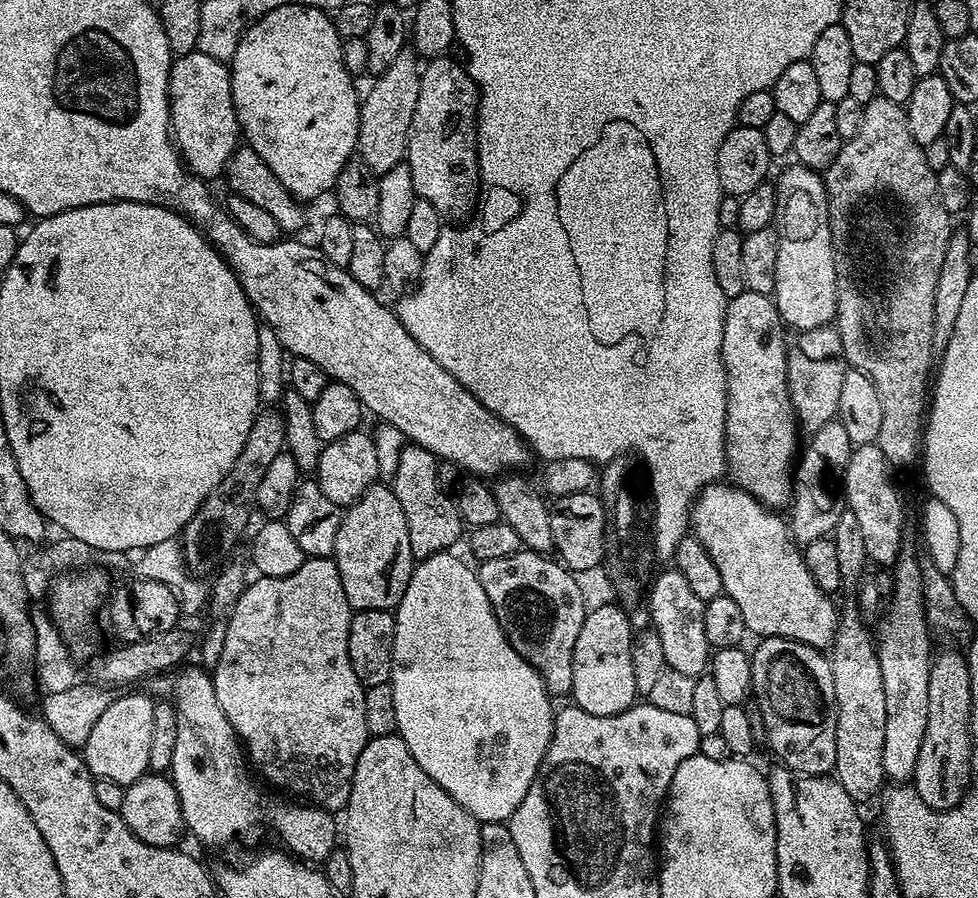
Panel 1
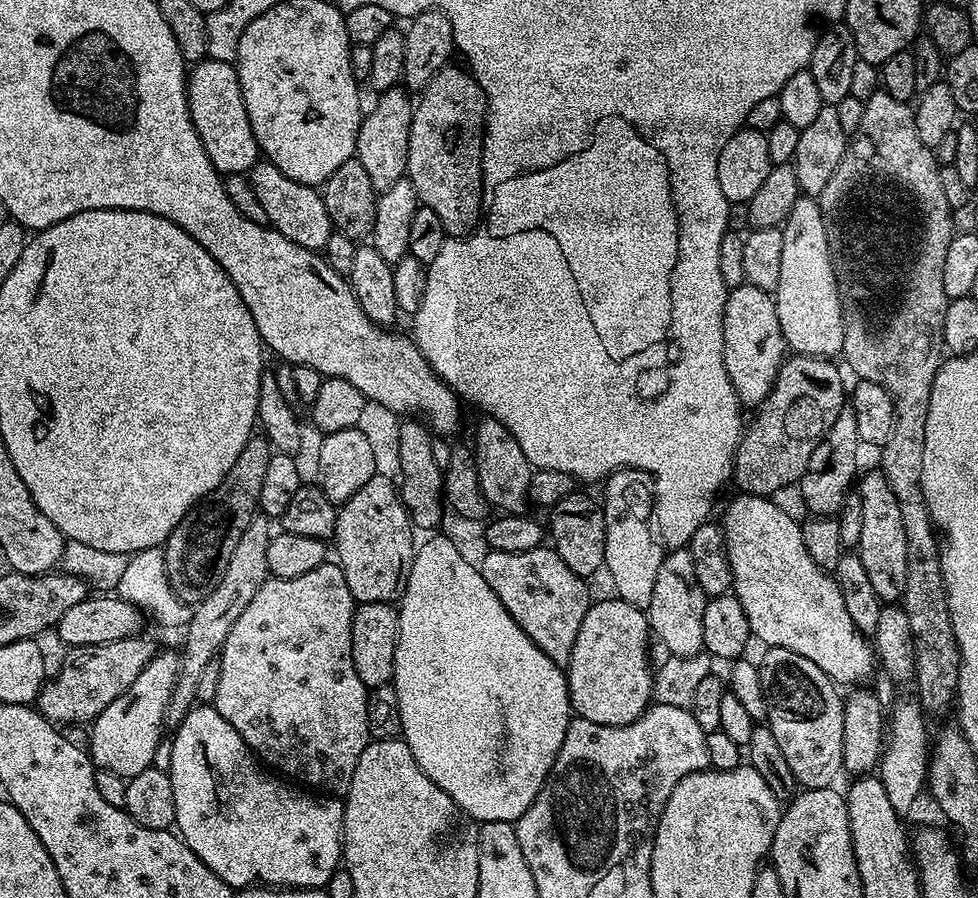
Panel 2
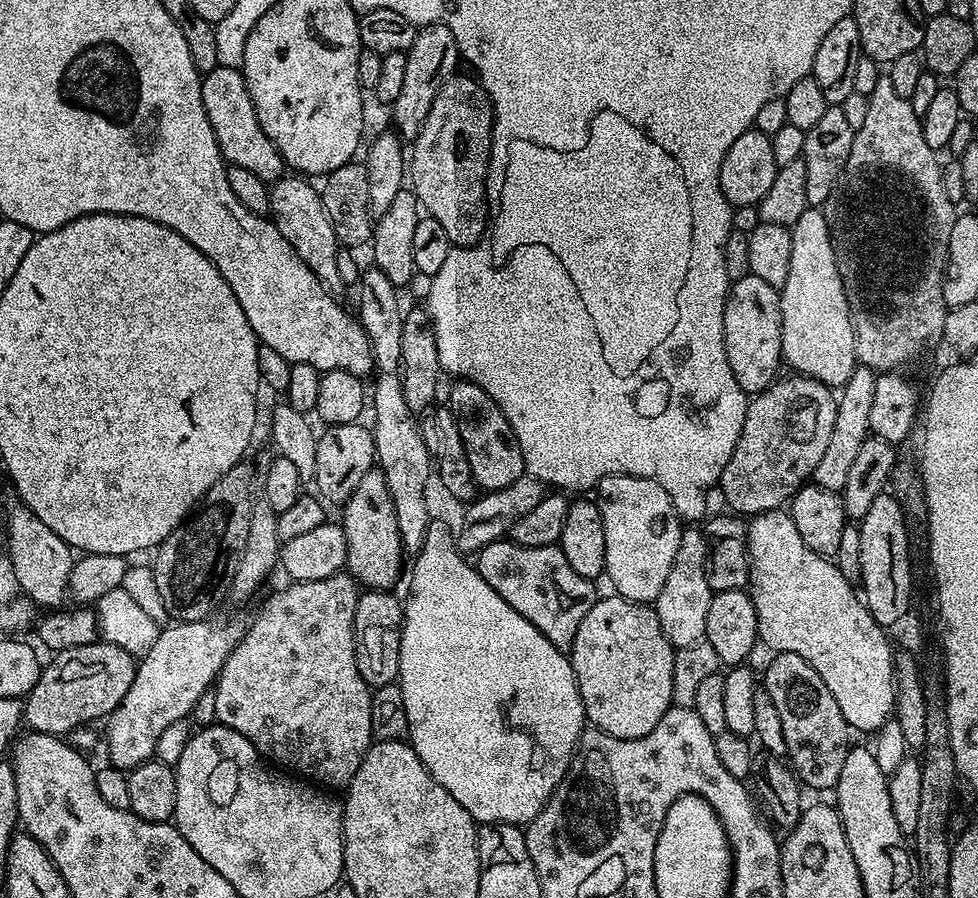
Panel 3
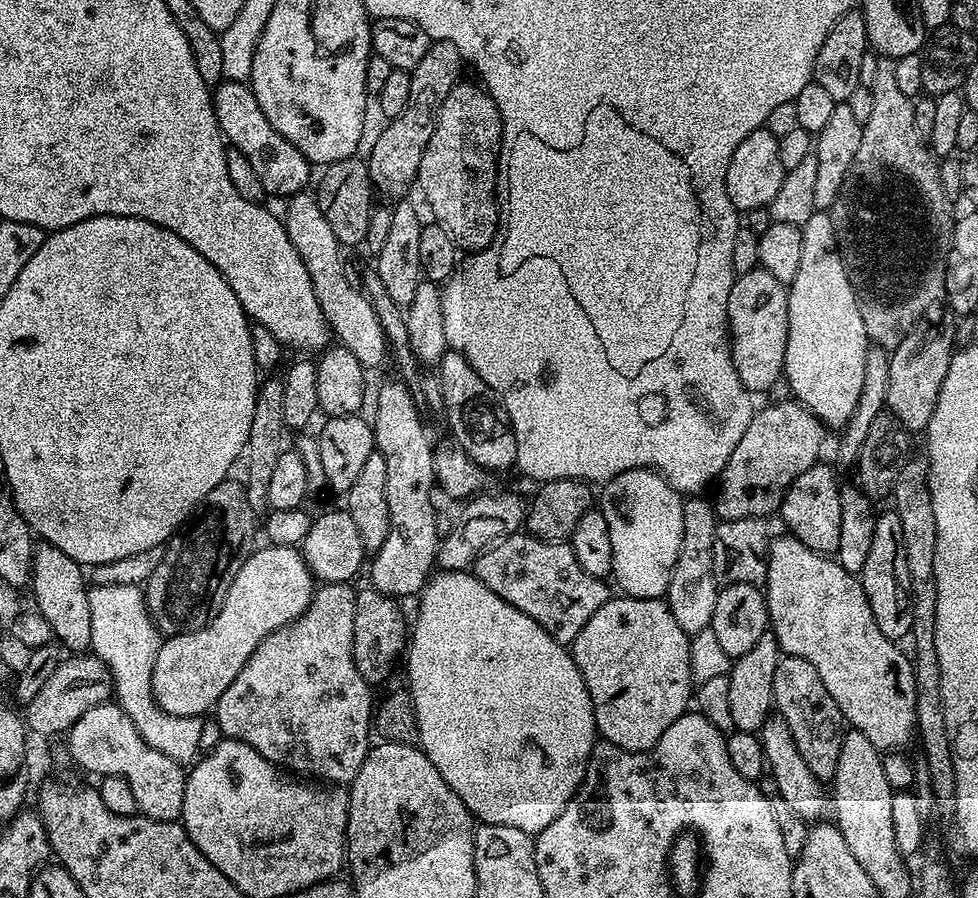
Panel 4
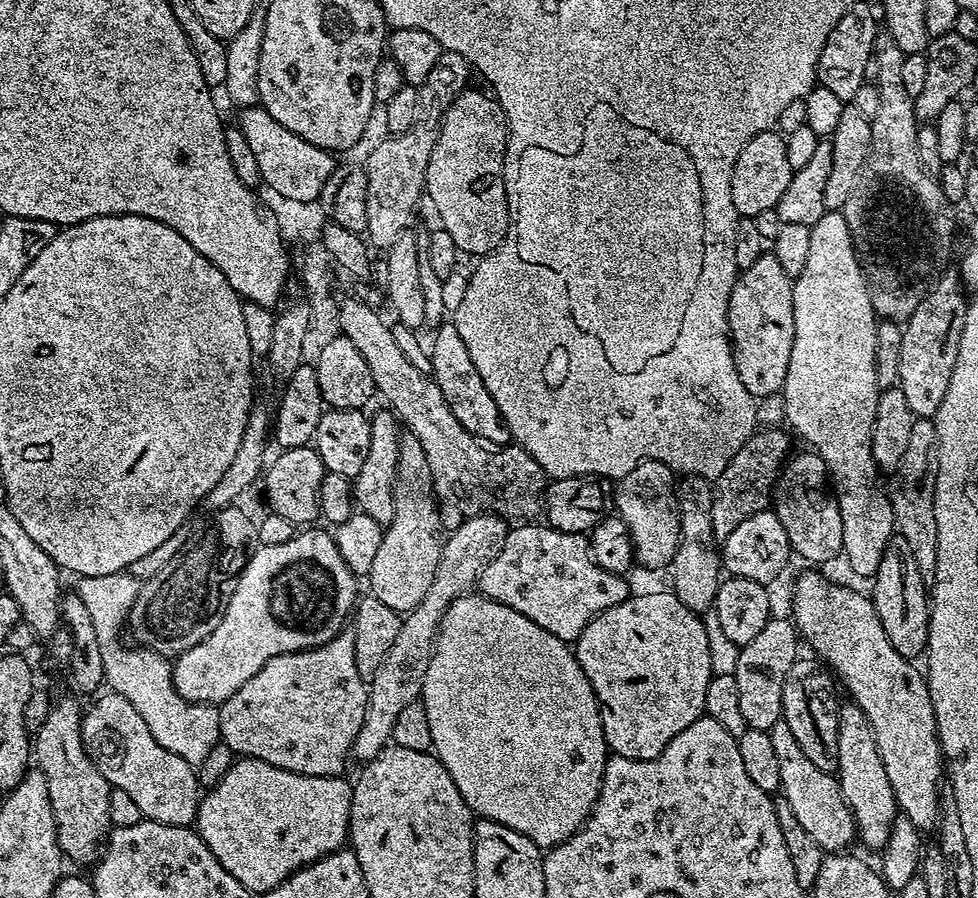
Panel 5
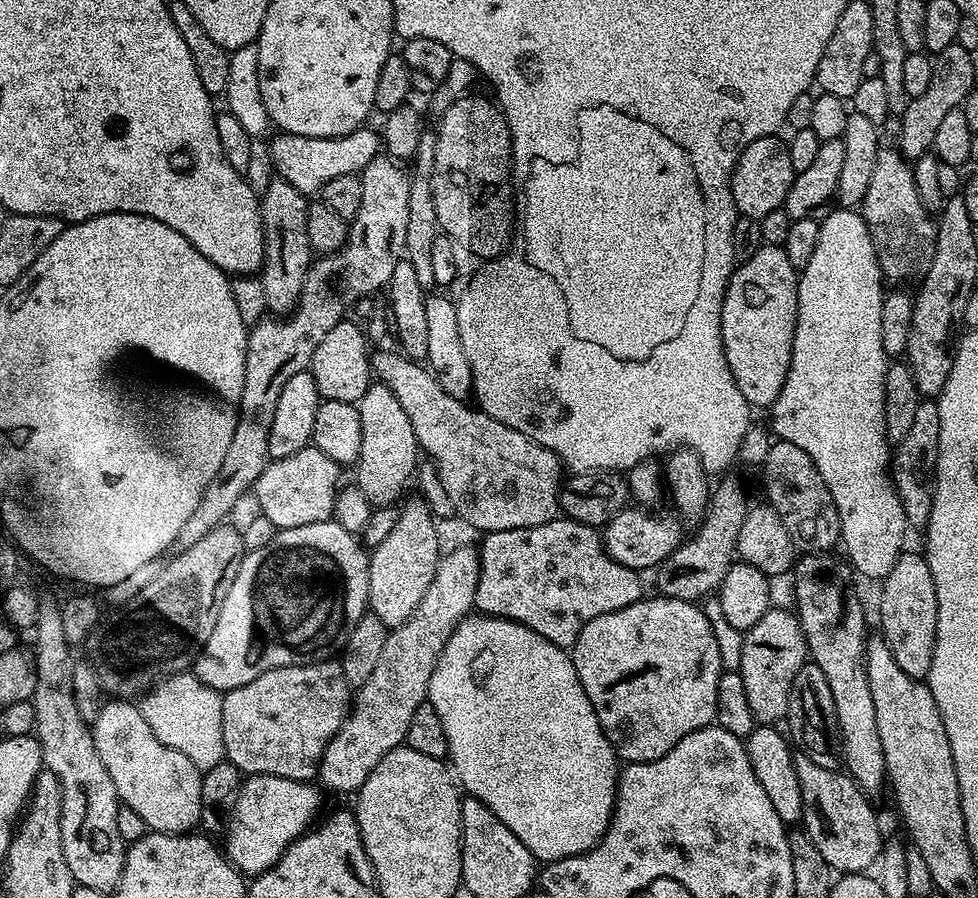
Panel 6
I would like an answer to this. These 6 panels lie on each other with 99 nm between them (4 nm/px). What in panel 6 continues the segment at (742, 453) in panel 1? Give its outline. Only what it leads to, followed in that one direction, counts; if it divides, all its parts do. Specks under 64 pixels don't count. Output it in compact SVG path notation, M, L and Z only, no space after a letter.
M763 244L754 258L733 271L722 302L722 346L730 374L753 409L771 409L782 394L792 361L798 314L798 269L790 266L786 250L778 244Z

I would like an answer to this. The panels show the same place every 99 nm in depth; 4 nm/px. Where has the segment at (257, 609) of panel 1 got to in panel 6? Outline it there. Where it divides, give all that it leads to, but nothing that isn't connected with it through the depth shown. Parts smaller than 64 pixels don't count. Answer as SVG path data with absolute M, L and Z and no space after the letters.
M333 658L319 660L316 664L266 670L258 674L254 682L246 682L246 686L225 692L223 697L222 742L228 762L248 776L277 776L312 782L317 779L324 747L331 742L334 734L338 734L348 713L352 711L354 690L346 682L346 674L339 659Z

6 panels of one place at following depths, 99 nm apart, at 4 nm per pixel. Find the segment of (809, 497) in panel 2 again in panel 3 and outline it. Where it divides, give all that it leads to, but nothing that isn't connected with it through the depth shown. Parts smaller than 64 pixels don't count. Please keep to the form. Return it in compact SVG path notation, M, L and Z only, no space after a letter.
M858 366L850 374L850 378L838 392L836 401L836 417L834 418L834 430L830 434L830 443L826 445L826 450L822 453L822 459L814 470L812 480L823 488L833 490L843 490L846 486L846 478L850 474L850 469L854 458L858 454L858 449L862 447L862 442L866 442L872 431L870 426L870 409L874 402L874 384L877 373L870 368Z

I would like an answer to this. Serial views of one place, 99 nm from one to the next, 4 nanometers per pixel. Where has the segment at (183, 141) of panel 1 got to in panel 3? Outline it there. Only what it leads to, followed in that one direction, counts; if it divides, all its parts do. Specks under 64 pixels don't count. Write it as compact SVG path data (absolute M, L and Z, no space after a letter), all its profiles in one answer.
M218 67L207 73L202 80L202 106L206 106L206 118L210 118L210 126L214 126L220 153L229 165L243 166L269 182L275 182L285 175L286 165L282 154L278 154L278 146L266 138L266 130L262 130L258 122L256 107L246 90L241 69Z

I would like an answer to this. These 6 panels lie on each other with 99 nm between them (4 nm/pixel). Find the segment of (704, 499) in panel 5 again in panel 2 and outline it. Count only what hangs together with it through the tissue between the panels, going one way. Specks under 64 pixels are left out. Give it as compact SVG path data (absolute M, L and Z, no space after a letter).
M687 546L673 548L663 557L658 568L657 578L654 581L654 590L646 609L648 627L651 635L656 636L664 643L664 652L673 656L693 656L702 651L702 614L706 614L708 600L704 595L702 586L698 586L698 578L694 578L694 558L690 558L690 550Z

